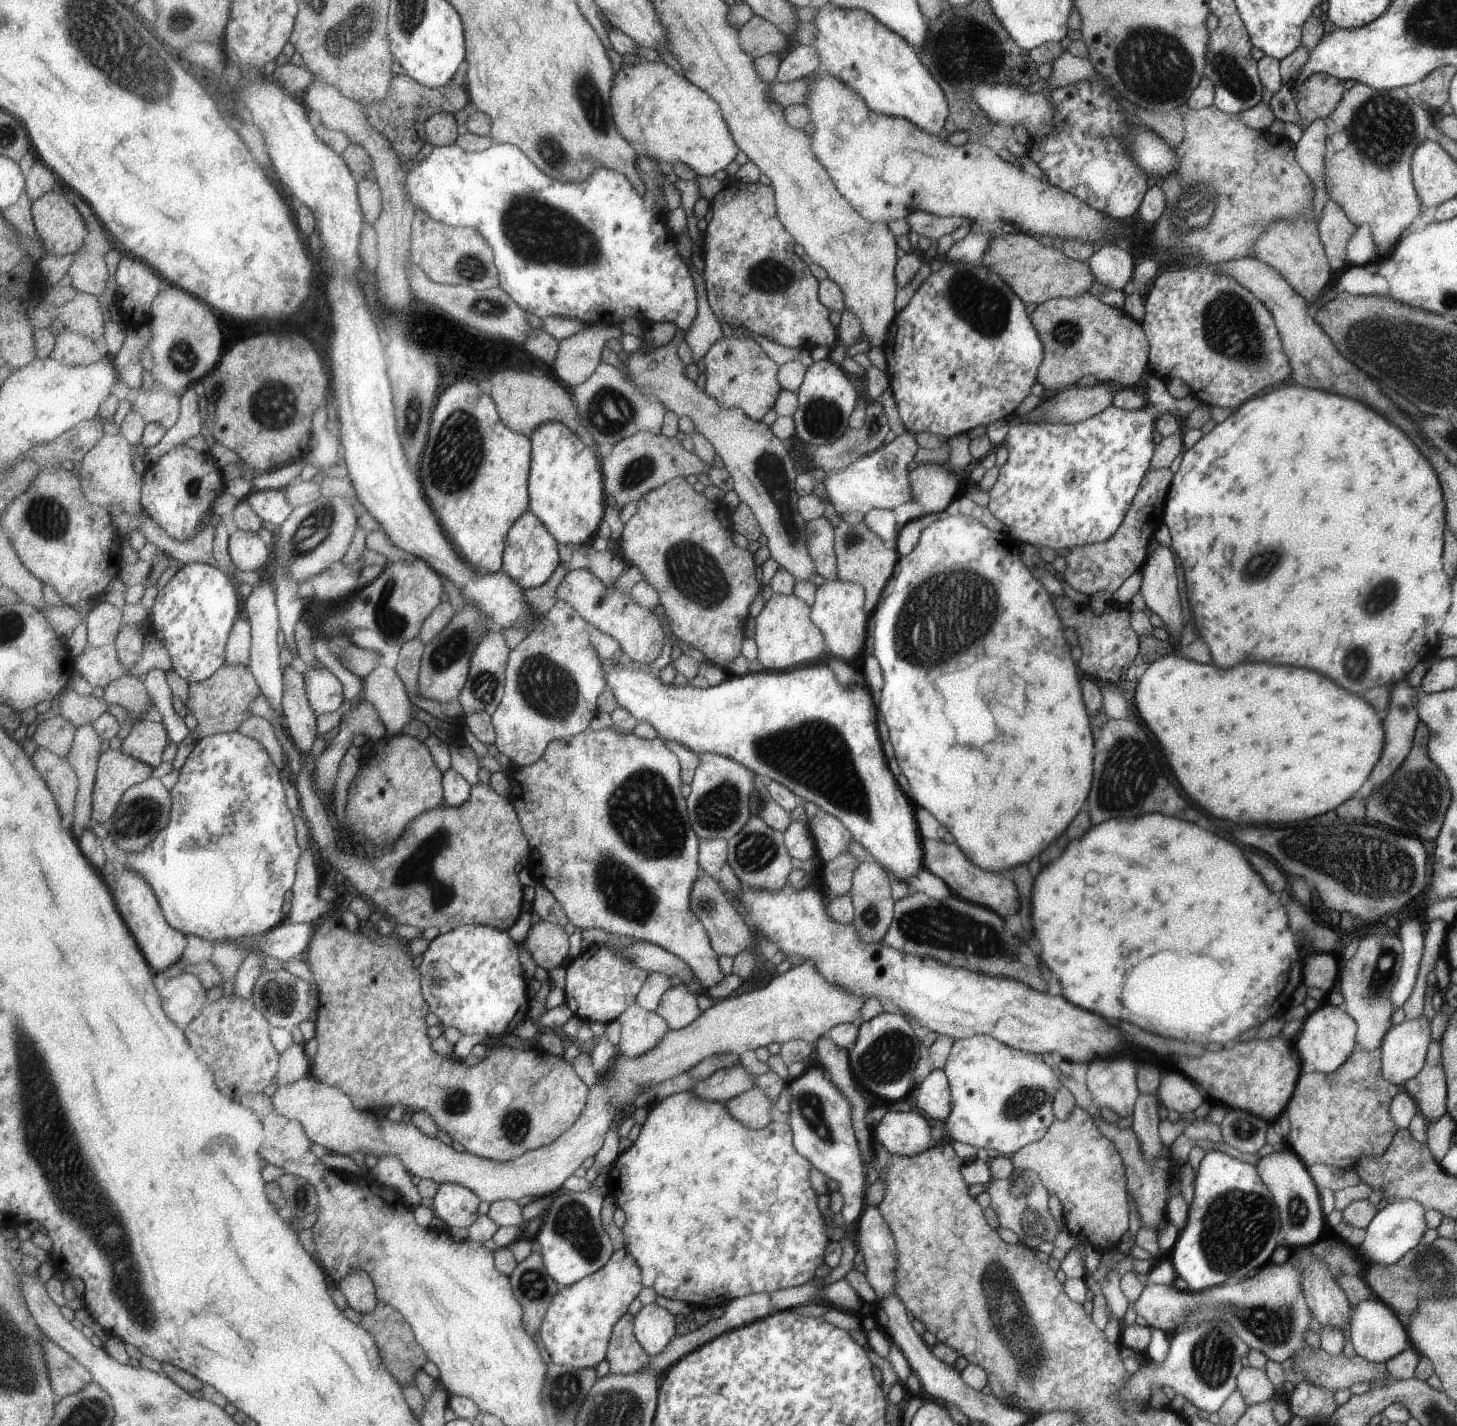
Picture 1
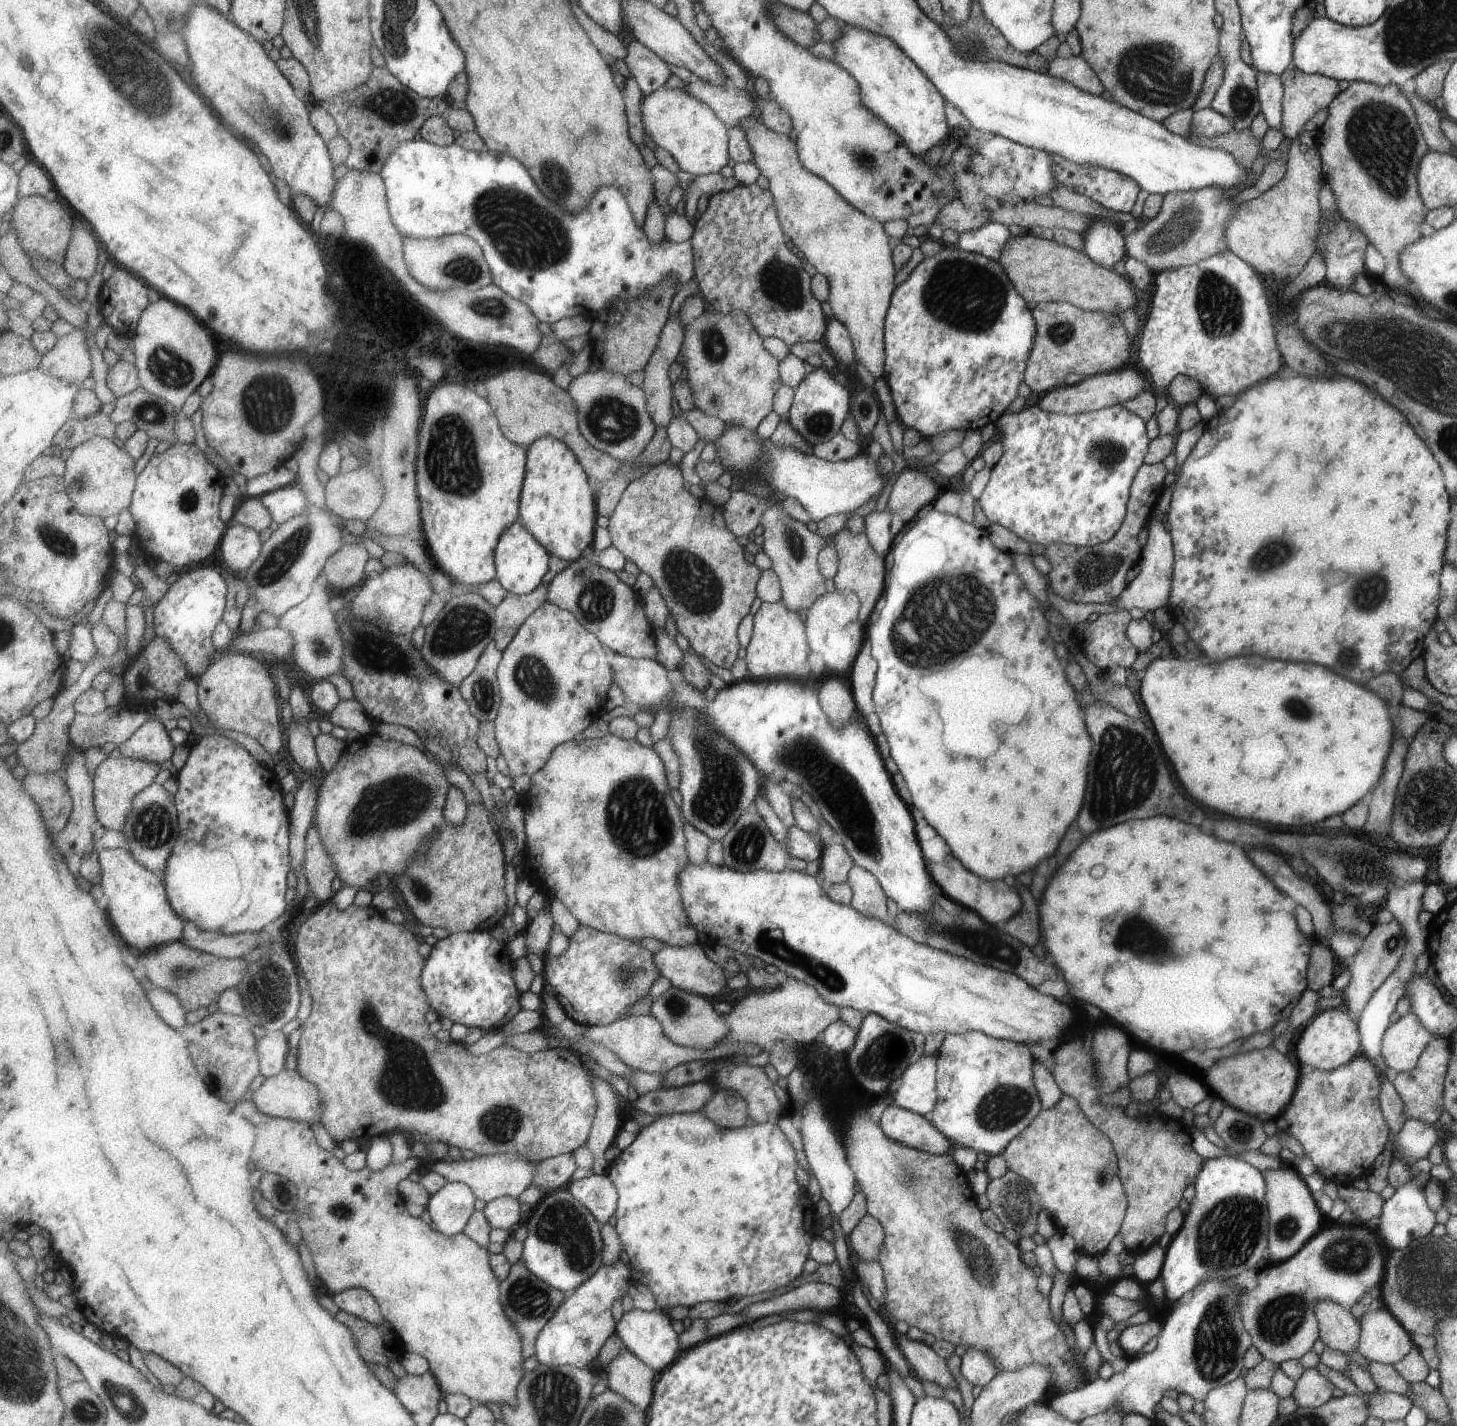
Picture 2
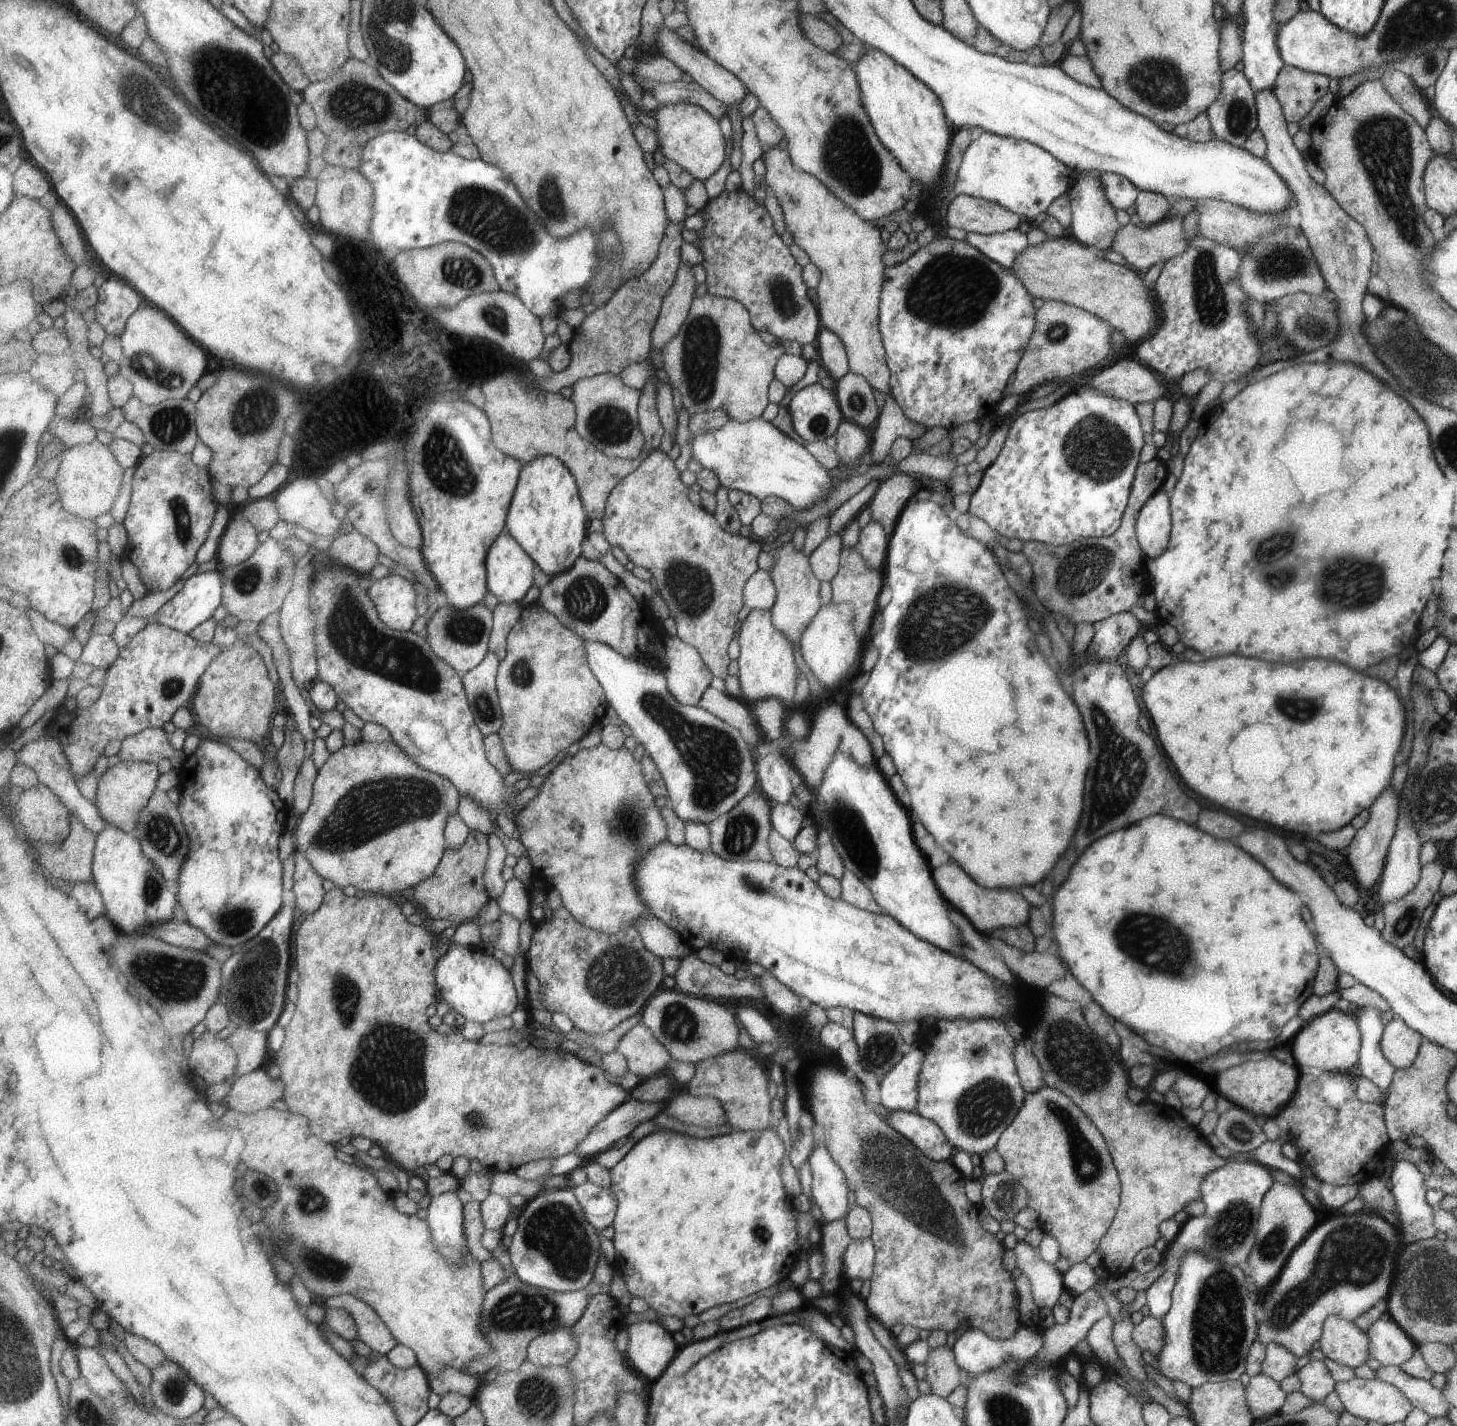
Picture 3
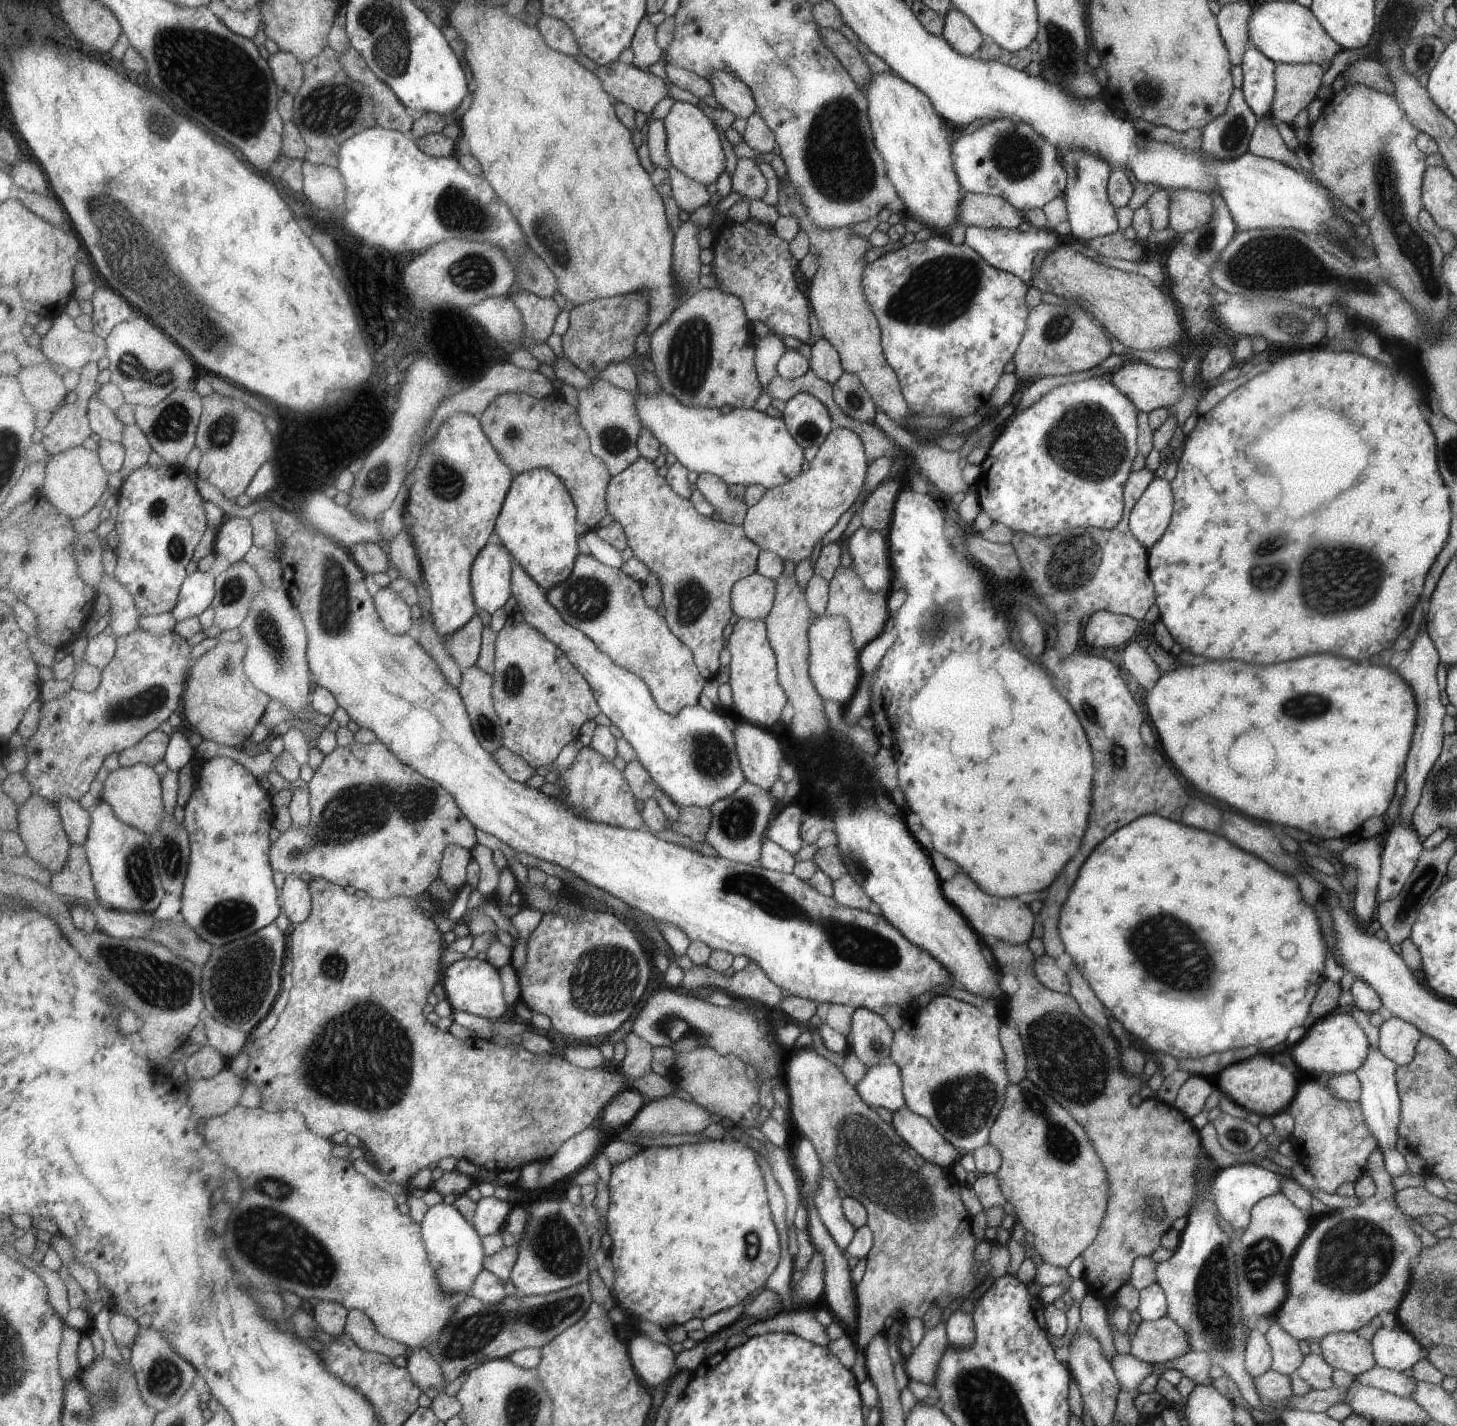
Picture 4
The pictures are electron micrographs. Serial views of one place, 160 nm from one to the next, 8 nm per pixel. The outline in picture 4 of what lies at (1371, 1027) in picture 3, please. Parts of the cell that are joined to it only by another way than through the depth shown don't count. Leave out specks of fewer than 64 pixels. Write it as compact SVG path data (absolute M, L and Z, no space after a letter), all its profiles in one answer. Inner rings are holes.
M1369 1047L1369 1052L1364 1058L1363 1064L1355 1071L1360 1081L1360 1102L1361 1110L1364 1113L1364 1121L1372 1132L1373 1138L1379 1143L1379 1150L1382 1154L1384 1169L1391 1178L1401 1176L1409 1172L1404 1156L1395 1150L1394 1144L1399 1136L1400 1122L1399 1109L1400 1098L1396 1087L1396 1069L1398 1066L1391 1062L1383 1053L1376 1048Z

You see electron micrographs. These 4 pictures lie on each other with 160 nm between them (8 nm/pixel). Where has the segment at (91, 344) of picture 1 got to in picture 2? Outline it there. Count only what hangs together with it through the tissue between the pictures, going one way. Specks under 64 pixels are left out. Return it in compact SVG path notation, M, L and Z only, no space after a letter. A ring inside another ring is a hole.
M73 328L69 334L59 337L57 346L51 352L43 355L39 368L55 378L81 384L91 376L91 364L93 360L89 354L85 332Z

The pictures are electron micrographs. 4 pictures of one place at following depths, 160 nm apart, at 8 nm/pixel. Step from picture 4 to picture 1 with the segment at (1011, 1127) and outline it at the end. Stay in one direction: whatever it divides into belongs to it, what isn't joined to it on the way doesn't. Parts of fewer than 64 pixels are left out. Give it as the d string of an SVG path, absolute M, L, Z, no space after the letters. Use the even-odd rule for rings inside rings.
M1073 1106L1071 1114L1065 1120L1055 1120L1049 1126L1044 1137L1036 1142L1023 1146L1016 1153L1009 1155L1013 1168L1035 1172L1041 1186L1047 1190L1048 1196L1057 1194L1061 1203L1063 1227L1079 1243L1090 1244L1098 1253L1105 1253L1103 1246L1119 1243L1121 1234L1127 1230L1127 1194L1125 1194L1124 1164L1116 1147L1100 1134L1096 1124L1086 1110Z

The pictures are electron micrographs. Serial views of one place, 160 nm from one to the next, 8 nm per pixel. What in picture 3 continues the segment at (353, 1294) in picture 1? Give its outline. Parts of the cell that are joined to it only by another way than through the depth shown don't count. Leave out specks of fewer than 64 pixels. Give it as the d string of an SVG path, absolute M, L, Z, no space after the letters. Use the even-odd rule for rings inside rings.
M338 1294L326 1298L323 1307L337 1307L348 1310L356 1320L359 1340L368 1345L374 1353L388 1355L400 1344L381 1315L364 1300L353 1294Z

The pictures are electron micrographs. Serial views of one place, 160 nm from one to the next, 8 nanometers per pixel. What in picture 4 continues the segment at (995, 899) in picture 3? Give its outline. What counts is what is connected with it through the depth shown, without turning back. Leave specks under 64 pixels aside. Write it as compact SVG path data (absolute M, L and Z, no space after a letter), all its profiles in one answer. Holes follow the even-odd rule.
M955 872L950 879L941 881L945 898L969 919L973 925L973 930L977 931L983 938L995 937L999 942L1007 943L1007 946L1013 946L1019 943L1027 942L1031 936L1033 926L1033 914L1027 908L1026 904L1019 902L1017 897L994 897L987 896L985 891L979 890L965 874Z

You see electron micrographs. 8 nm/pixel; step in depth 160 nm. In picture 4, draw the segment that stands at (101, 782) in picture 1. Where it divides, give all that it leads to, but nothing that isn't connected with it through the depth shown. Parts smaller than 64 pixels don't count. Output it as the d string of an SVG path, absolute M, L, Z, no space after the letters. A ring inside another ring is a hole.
M145 763L132 767L119 767L109 772L103 782L101 800L107 801L116 812L117 818L132 827L137 827L145 834L157 832L163 812L163 787L155 768Z

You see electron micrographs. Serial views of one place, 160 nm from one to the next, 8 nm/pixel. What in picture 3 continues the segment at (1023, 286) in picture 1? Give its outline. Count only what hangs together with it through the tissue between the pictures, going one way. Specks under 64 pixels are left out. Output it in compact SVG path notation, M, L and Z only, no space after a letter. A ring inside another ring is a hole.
M1069 235L1048 237L1034 246L1029 245L1015 260L1012 273L1024 284L1030 295L1044 301L1061 301L1081 310L1088 310L1109 322L1125 337L1125 345L1155 333L1157 318L1141 278L1127 265L1110 263L1095 247L1082 245Z

